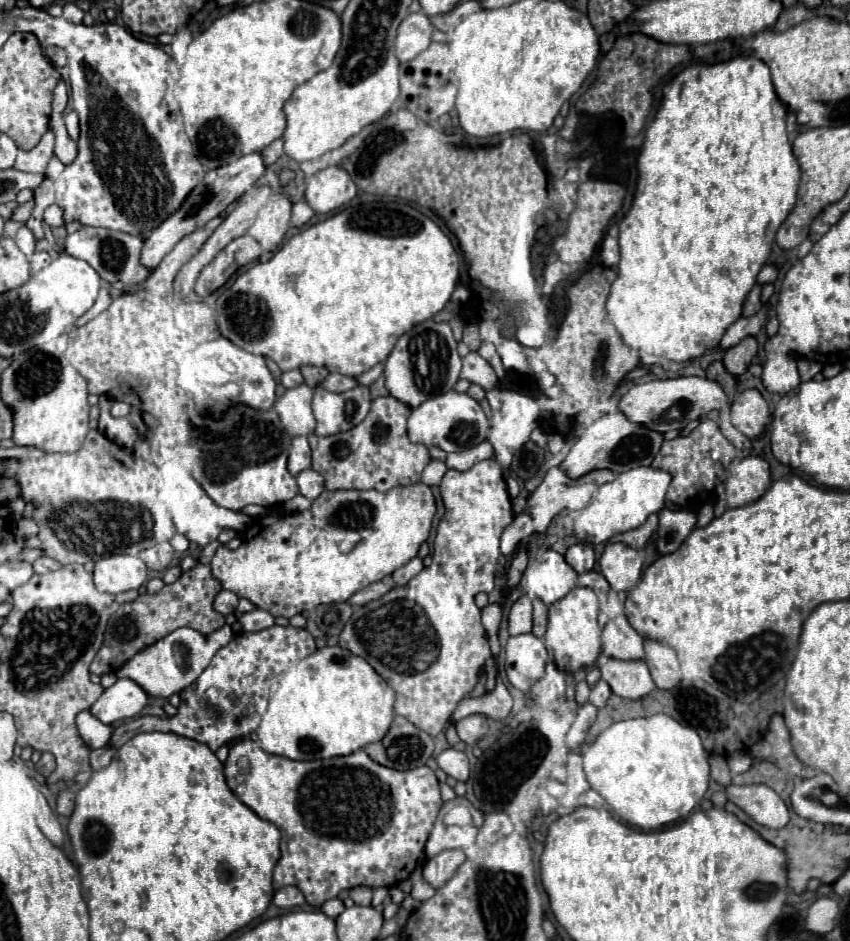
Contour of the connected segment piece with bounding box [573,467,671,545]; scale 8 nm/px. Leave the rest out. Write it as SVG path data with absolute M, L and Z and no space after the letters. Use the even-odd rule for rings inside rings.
M637 467L619 473L615 481L601 485L591 503L575 515L575 537L583 543L599 545L607 543L617 533L637 529L651 513L657 513L665 507L665 491L669 487L669 481L671 475L667 471L653 467Z

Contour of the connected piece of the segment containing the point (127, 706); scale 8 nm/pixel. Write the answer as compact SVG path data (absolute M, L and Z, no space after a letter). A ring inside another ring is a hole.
M117 679L103 695L89 707L91 715L105 725L131 719L147 705L147 693L131 679Z

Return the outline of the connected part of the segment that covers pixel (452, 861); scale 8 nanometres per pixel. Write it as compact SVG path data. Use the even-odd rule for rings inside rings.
M443 851L435 857L431 857L425 867L423 867L423 879L433 885L435 889L443 887L443 883L447 883L447 879L451 879L451 875L459 869L459 865L465 861L465 853L463 851Z

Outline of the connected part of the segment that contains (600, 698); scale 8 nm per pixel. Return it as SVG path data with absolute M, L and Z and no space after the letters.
M601 679L601 681L591 689L589 701L591 701L597 709L603 709L605 703L607 703L607 699L609 699L609 695L611 695L611 689L609 689L607 683L603 683L603 679Z

